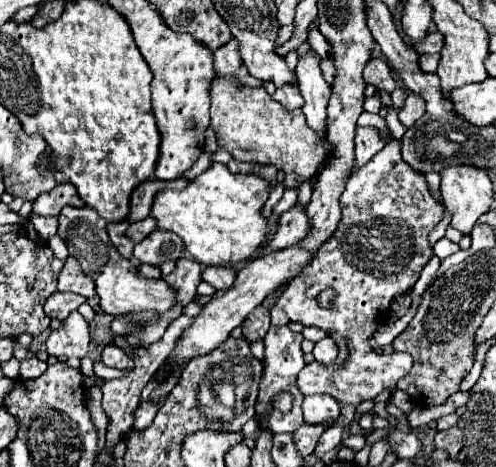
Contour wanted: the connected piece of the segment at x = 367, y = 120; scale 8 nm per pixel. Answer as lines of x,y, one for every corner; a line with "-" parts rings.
363,111
363,115
358,118
357,126
371,126
379,129
379,135
381,135
381,139
383,139
383,141
389,141
389,139
393,139
393,135
389,133
389,127
387,127
387,123
385,123
385,119
383,119
381,115
371,115
371,113

